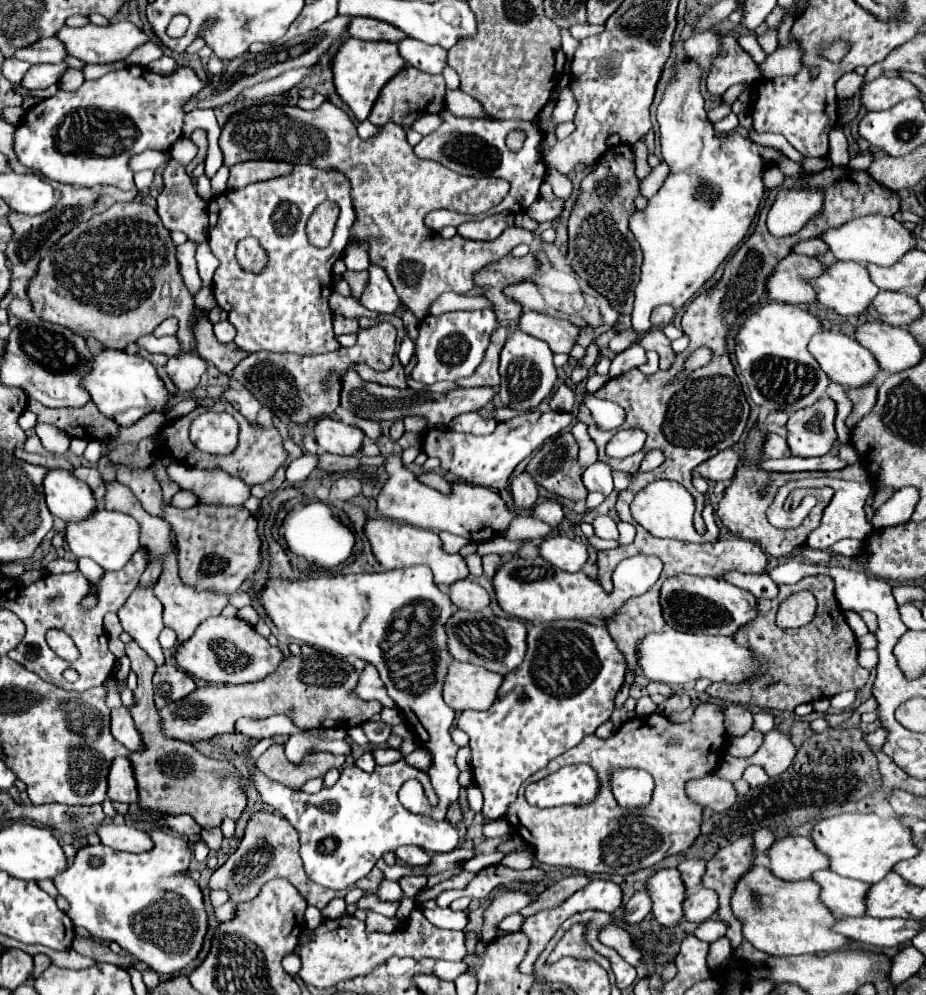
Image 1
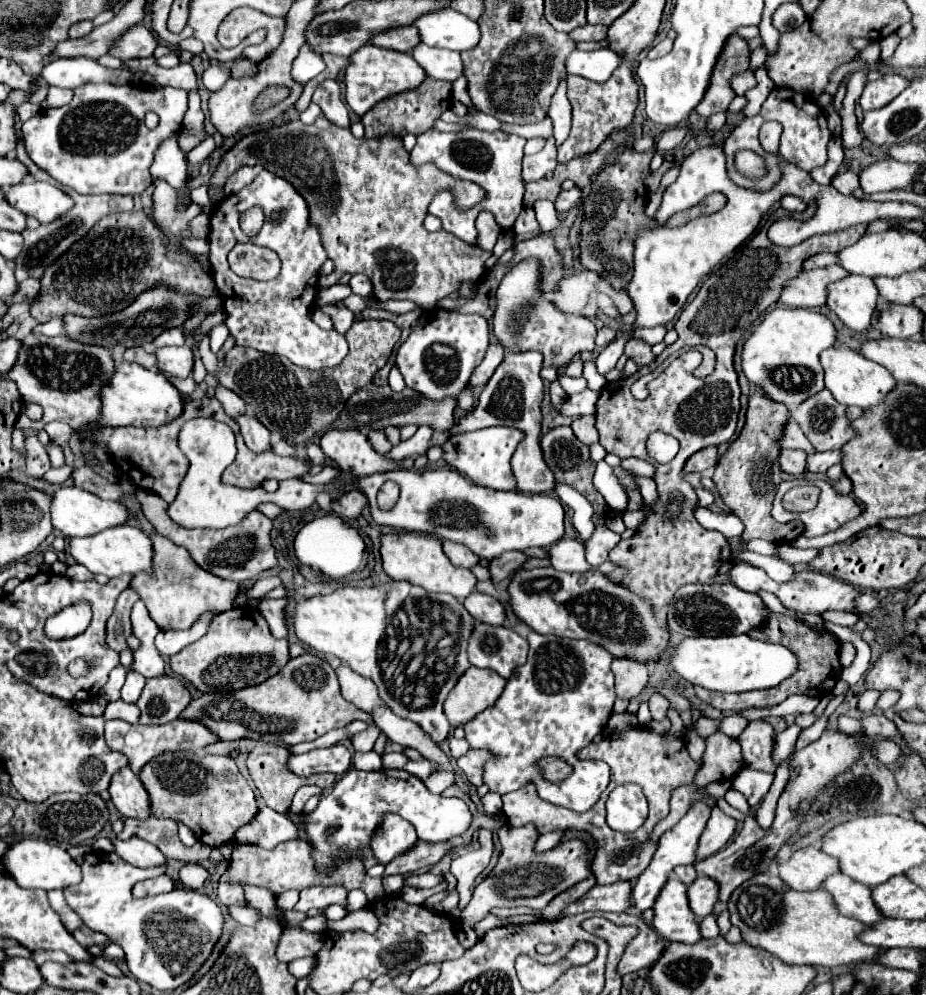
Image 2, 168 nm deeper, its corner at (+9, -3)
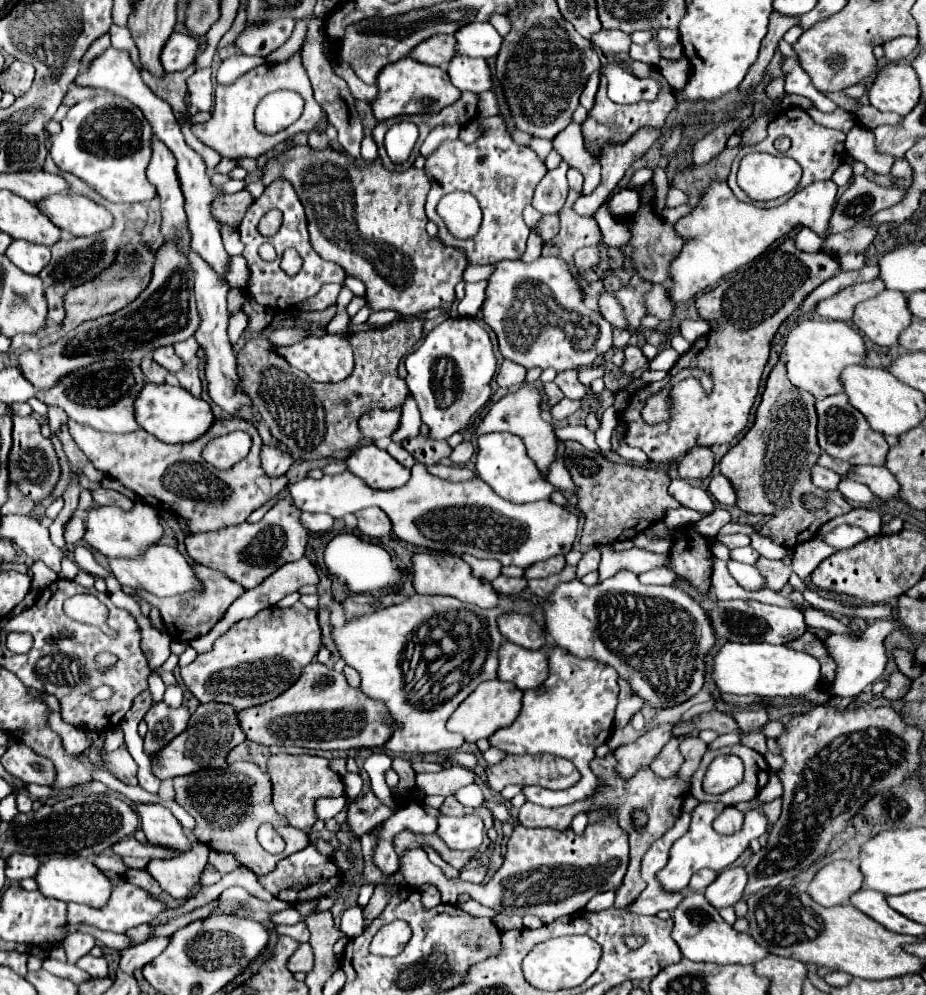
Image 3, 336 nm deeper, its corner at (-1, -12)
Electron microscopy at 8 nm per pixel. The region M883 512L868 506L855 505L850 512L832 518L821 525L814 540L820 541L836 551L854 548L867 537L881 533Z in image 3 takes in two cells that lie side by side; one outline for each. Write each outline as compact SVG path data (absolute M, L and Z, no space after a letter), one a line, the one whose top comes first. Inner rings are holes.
M855 505L850 512L832 518L821 525L820 531L828 531L836 528L838 525L848 524L857 525L859 528L868 532L868 537L876 536L881 533L883 512L879 509L870 509L868 506Z
M838 525L828 531L818 531L814 540L820 541L829 547L836 548L836 551L854 548L868 537L868 532L857 525Z

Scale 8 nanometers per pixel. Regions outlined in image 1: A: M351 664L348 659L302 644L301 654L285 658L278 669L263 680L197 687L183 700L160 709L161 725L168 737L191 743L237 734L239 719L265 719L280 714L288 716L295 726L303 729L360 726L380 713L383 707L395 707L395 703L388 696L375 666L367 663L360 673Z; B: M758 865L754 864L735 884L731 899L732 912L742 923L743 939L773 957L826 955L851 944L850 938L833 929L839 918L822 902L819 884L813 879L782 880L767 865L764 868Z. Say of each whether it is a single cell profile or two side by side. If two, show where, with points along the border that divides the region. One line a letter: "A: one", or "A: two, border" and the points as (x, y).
A: two, border (359, 672), (353, 691), (362, 699), (376, 700), (382, 707)
B: one

